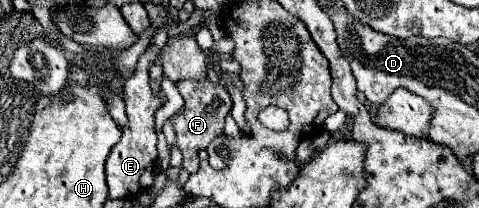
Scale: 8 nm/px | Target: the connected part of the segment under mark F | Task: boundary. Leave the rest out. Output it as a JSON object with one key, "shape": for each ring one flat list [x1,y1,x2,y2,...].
{"shape":[[209,80,205,82,179,82,179,92,185,98,185,108,181,112,177,112,171,120,177,132,177,146,181,148,183,154,183,170,187,170,189,174,199,170,199,150,205,150,217,136,223,134,223,124,225,124,225,116,231,112,231,98,227,94,225,88,221,88,219,84,213,84]]}

